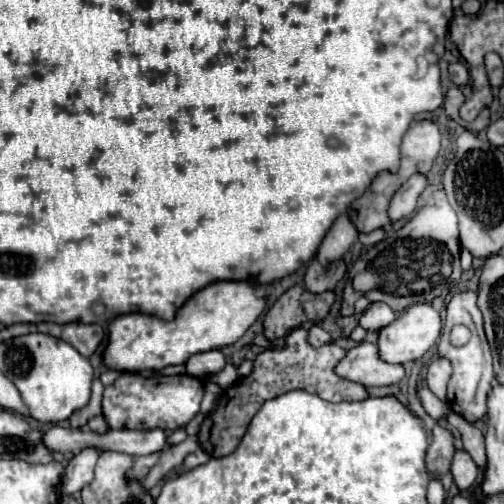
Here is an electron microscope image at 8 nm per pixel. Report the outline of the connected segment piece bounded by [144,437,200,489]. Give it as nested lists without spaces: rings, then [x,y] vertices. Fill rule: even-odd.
[[[186,437],[186,441],[164,449],[162,455],[160,455],[160,459],[158,459],[158,463],[156,463],[156,465],[150,469],[150,473],[146,475],[144,485],[146,485],[148,489],[152,489],[170,469],[182,465],[182,461],[186,459],[186,455],[194,453],[198,447],[200,447],[200,445],[198,445],[198,439],[196,439],[196,437]]]

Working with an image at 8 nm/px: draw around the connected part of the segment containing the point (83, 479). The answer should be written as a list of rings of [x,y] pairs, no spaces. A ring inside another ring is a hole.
[[[84,449],[80,455],[74,455],[62,475],[60,489],[64,495],[76,495],[92,483],[94,479],[94,467],[98,461],[98,451],[96,449]]]

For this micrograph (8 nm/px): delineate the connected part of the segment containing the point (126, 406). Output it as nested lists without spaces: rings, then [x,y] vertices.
[[[122,373],[112,385],[104,389],[102,409],[106,423],[112,429],[162,429],[174,431],[184,427],[198,411],[204,395],[204,383],[190,375],[174,377],[140,377],[132,373]]]

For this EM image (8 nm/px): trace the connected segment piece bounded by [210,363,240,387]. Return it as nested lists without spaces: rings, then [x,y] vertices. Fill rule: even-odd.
[[[228,363],[226,367],[224,367],[224,371],[220,371],[220,375],[214,375],[214,377],[210,377],[210,381],[214,381],[214,383],[218,383],[220,387],[230,387],[232,383],[236,383],[238,381],[238,367],[236,365],[232,365],[232,363]]]

